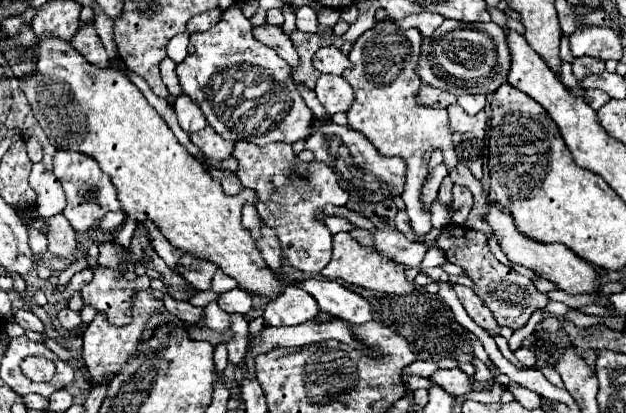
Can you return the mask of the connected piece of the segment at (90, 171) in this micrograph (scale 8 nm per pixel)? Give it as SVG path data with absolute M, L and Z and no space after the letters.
M56 151L54 175L60 179L60 183L66 191L68 205L62 213L76 231L90 231L108 211L120 211L114 183L92 157L88 157L84 153L76 153L76 151Z

